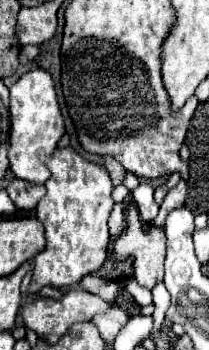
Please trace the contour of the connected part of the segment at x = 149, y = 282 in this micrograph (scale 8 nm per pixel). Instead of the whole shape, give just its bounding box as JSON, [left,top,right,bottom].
[114,206,166,290]

